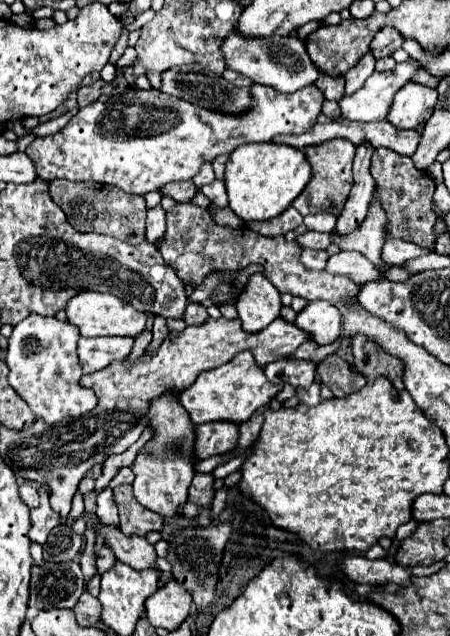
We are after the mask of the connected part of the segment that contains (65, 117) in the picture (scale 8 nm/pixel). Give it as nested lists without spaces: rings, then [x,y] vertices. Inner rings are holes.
[[[74,106],[74,108],[68,110],[66,114],[62,114],[62,116],[58,116],[58,118],[52,118],[52,120],[40,124],[36,130],[32,130],[32,134],[36,134],[36,136],[46,136],[46,134],[54,134],[54,132],[62,130],[62,128],[68,124],[68,120],[70,120],[78,110],[80,110],[80,108]]]

